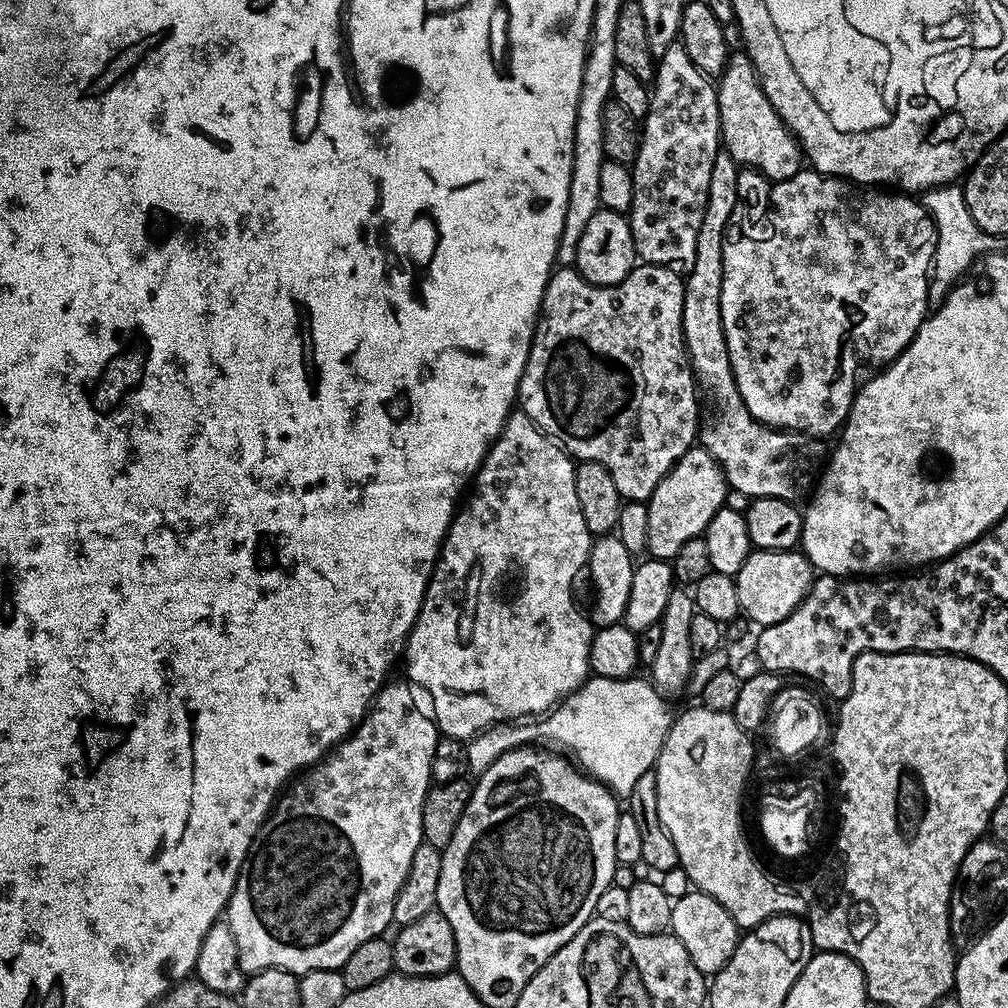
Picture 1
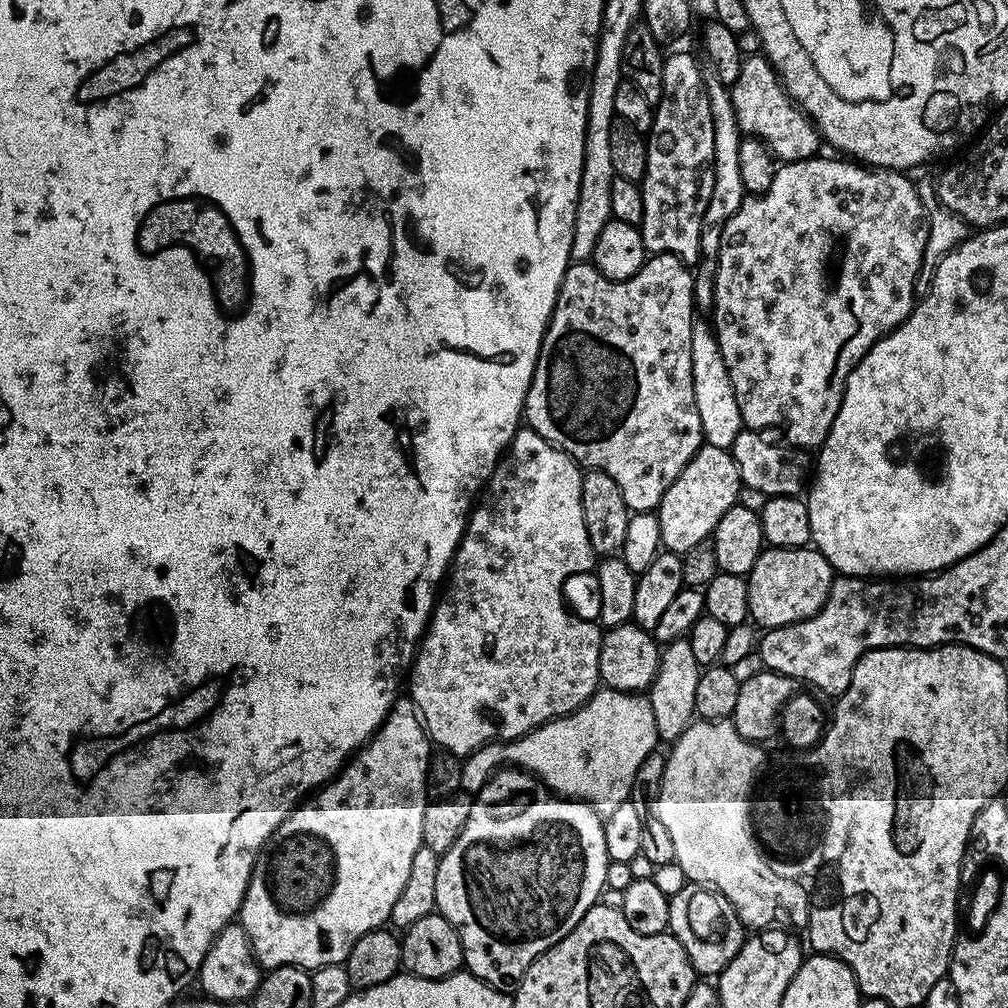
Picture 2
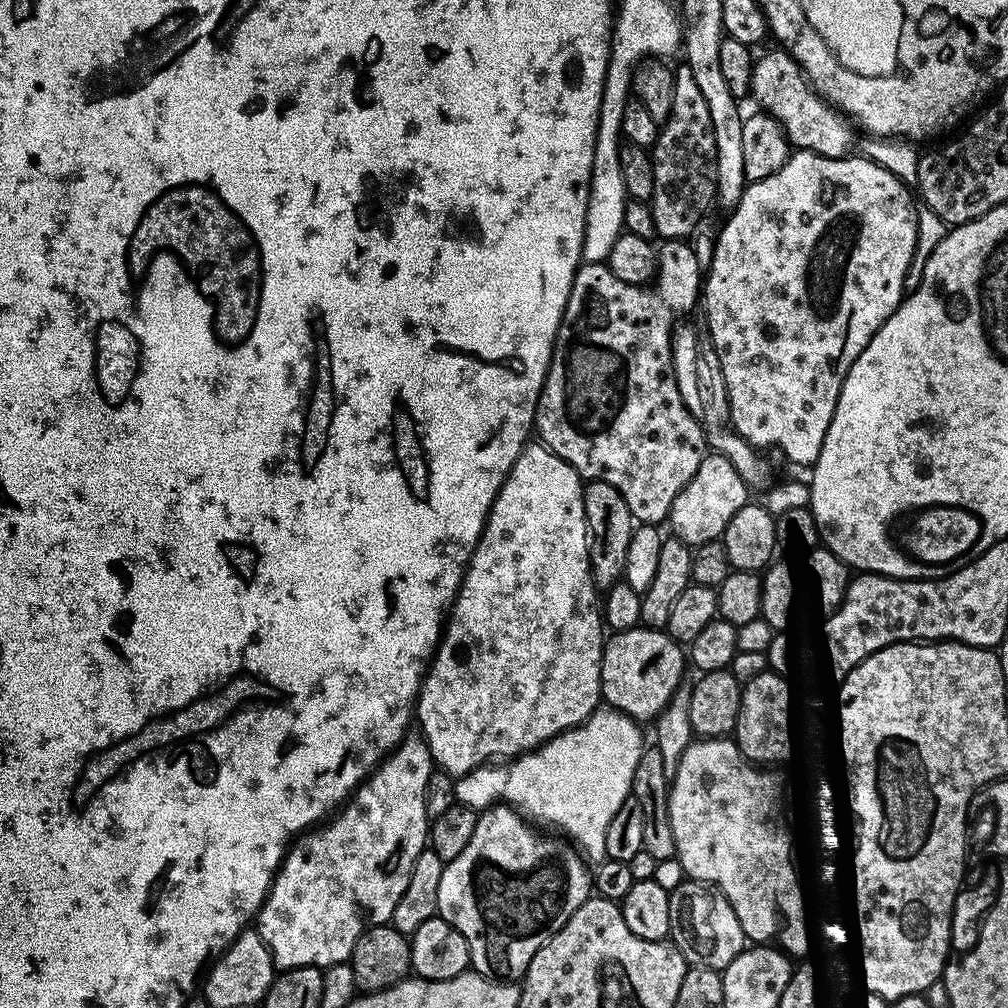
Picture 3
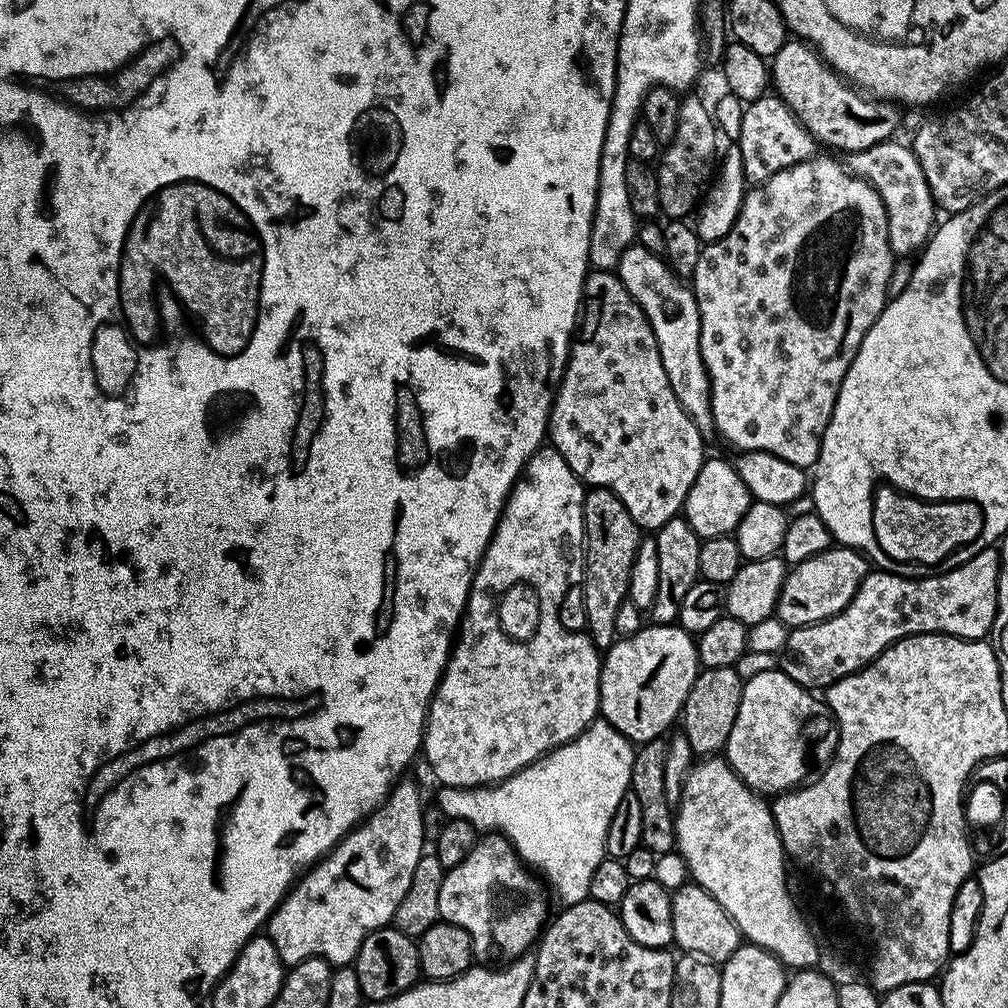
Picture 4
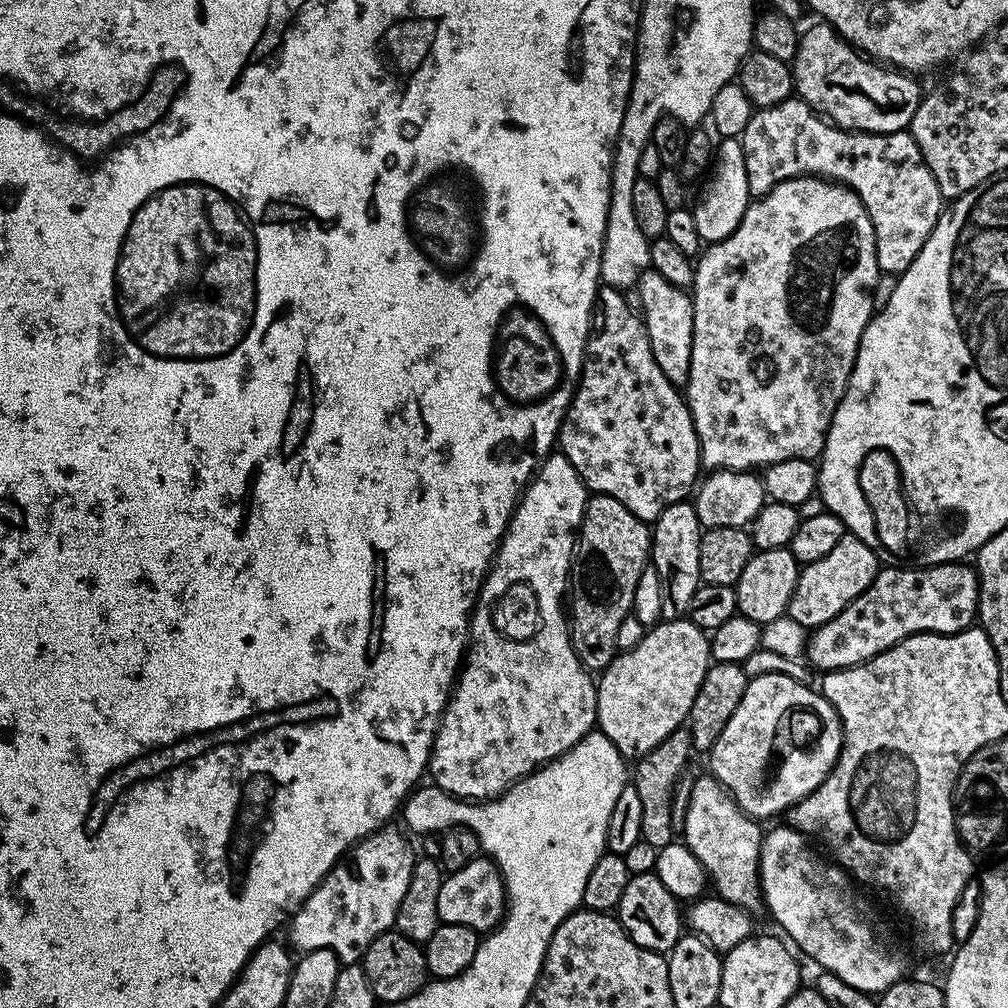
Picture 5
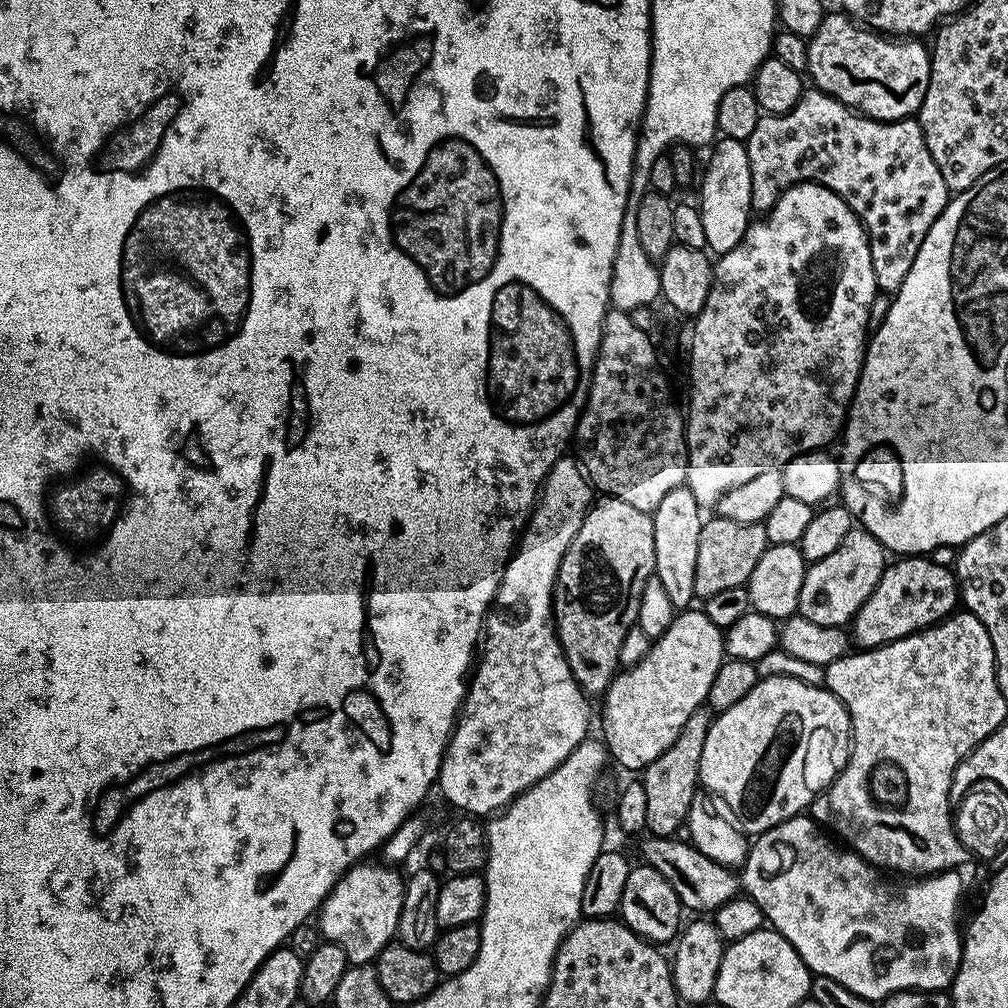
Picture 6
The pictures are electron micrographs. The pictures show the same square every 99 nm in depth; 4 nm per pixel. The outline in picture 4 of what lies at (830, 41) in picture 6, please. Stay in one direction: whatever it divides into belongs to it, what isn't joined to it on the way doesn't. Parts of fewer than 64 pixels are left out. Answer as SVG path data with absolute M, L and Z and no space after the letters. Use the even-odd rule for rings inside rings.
M790 38L770 60L770 84L792 113L806 126L817 145L837 148L841 154L866 150L893 139L901 109L895 103L873 98L849 84L830 67L811 43Z

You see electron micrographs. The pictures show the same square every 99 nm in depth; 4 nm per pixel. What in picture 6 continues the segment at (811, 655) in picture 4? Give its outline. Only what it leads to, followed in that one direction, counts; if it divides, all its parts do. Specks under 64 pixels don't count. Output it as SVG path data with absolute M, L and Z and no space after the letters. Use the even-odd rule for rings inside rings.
M927 555L905 556L893 559L893 561L893 564L891 561L885 567L880 575L878 586L874 586L870 598L862 602L858 614L852 619L850 636L857 649L880 648L883 644L889 644L891 640L900 640L904 636L912 636L916 632L921 632L924 628L931 628L933 624L947 620L957 611L961 603L960 585L956 583L956 573L951 567L936 565Z

